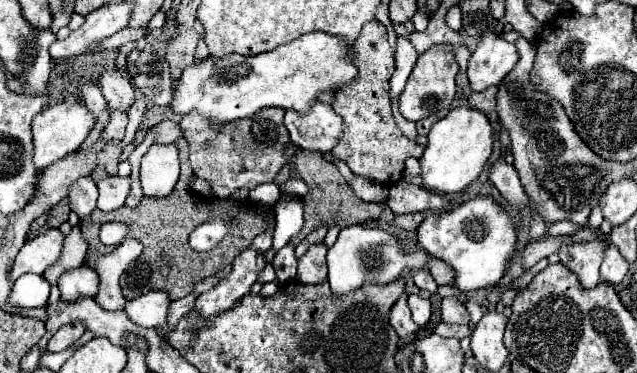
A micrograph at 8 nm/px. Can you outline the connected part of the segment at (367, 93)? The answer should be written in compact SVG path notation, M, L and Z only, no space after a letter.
M380 22L364 24L358 40L352 46L352 64L358 68L356 80L334 90L332 108L342 116L342 136L332 154L348 164L358 174L372 178L384 186L396 184L404 176L404 162L410 156L422 156L424 148L408 140L394 124L390 110L390 76L394 72L394 50L388 42L388 32Z

